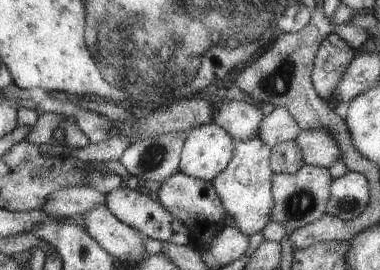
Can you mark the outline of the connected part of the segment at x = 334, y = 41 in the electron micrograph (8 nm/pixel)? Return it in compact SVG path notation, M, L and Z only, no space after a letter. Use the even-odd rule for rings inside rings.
M335 32L323 39L315 55L311 74L313 86L323 101L327 103L333 98L341 78L348 72L356 55L356 49Z

